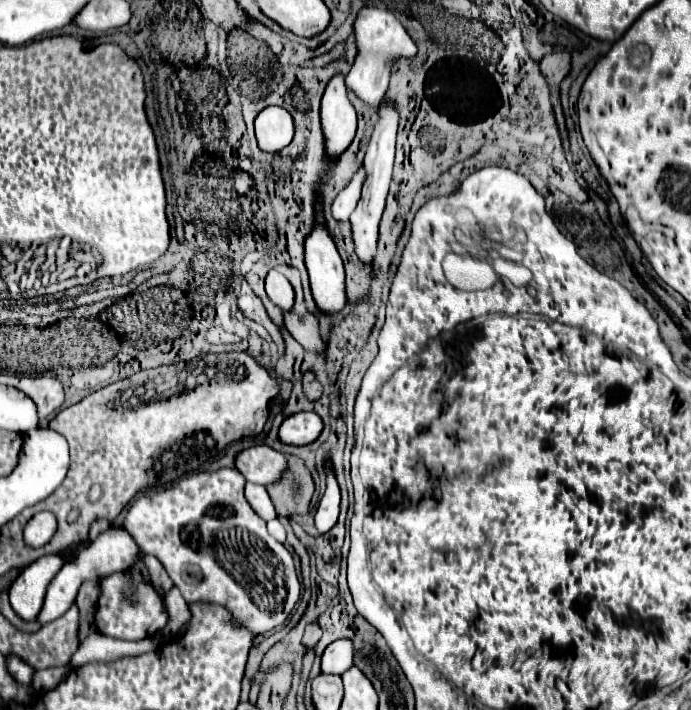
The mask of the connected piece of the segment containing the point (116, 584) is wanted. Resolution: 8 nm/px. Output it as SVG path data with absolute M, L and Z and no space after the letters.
M116 572L108 578L104 578L100 588L102 588L102 592L100 592L98 610L96 610L96 628L100 634L120 638L120 640L142 640L142 638L156 634L158 630L162 630L166 626L168 614L164 610L162 596L158 596L158 592L154 590L152 584L140 584L140 588L136 590L136 596L138 596L136 604L132 604L130 600L124 600L126 592L130 590L130 580L124 572Z

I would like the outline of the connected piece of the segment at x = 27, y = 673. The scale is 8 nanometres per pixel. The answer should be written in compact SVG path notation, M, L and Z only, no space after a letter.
M16 656L8 658L8 672L22 684L30 684L32 674L34 674L34 670L26 662L20 662L20 658L16 658Z

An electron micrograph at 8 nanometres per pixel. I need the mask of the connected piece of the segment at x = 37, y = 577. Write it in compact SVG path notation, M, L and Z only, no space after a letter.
M48 554L24 568L10 586L10 606L22 620L36 620L40 614L48 582L64 566L60 554Z

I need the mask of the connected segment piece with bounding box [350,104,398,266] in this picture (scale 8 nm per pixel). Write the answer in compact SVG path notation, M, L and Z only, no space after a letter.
M392 104L384 106L380 110L380 120L374 128L372 140L368 144L368 152L364 158L364 168L366 168L366 182L362 188L362 196L358 206L354 208L350 216L350 226L352 226L352 240L354 240L354 252L360 258L360 262L372 266L376 258L376 246L378 246L378 222L386 204L386 194L392 178L392 164L394 164L394 146L396 146L396 130L398 130L398 112L394 110Z

